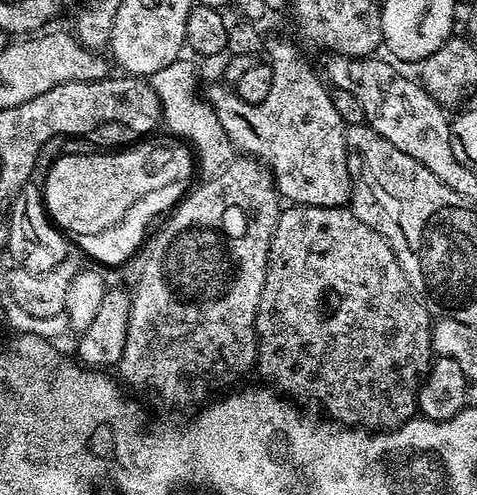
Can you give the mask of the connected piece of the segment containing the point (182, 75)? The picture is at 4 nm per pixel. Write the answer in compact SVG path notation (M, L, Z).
M181 57L174 60L160 71L154 72L148 80L160 99L165 128L168 127L173 132L171 133L173 136L193 147L199 170L203 171L202 175L213 176L221 172L222 161L230 164L234 157L234 148L209 102L199 94L198 96L195 94L198 89L196 69L187 59L189 58Z

